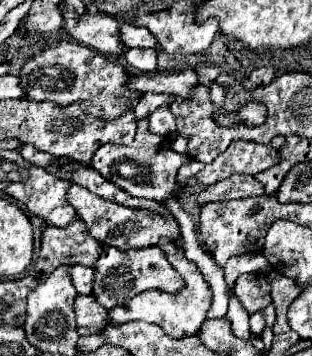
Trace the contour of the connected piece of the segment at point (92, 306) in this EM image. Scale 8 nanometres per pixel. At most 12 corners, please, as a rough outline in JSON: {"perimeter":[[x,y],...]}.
{"perimeter":[[78,295],[74,311],[80,335],[100,333],[108,311],[94,295]]}

